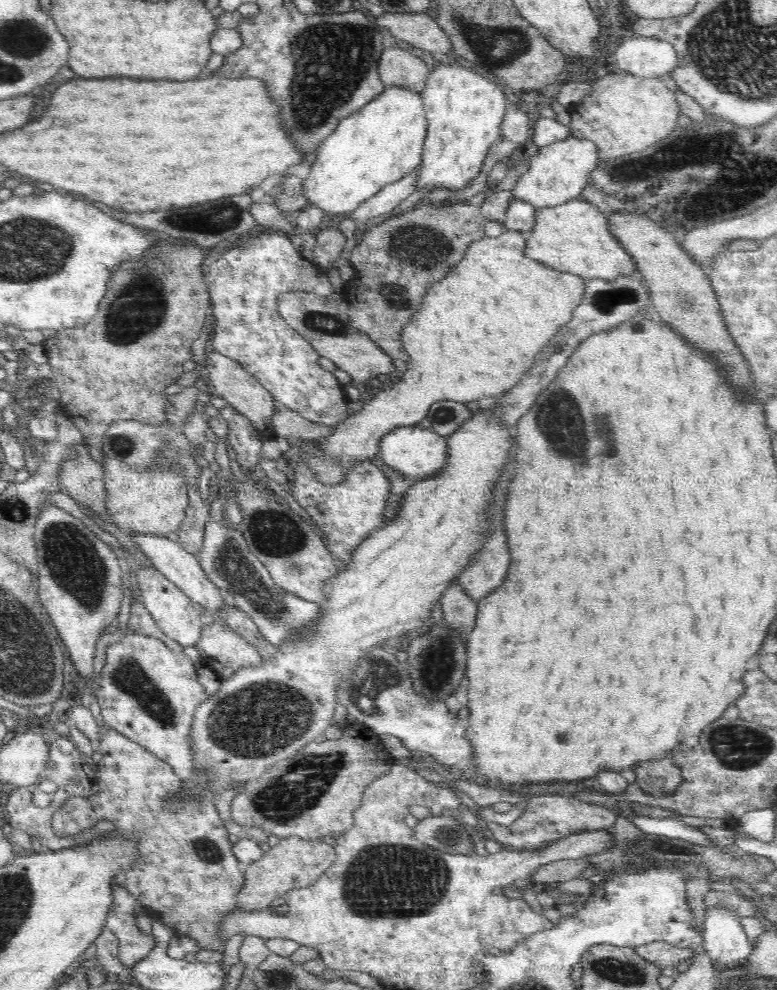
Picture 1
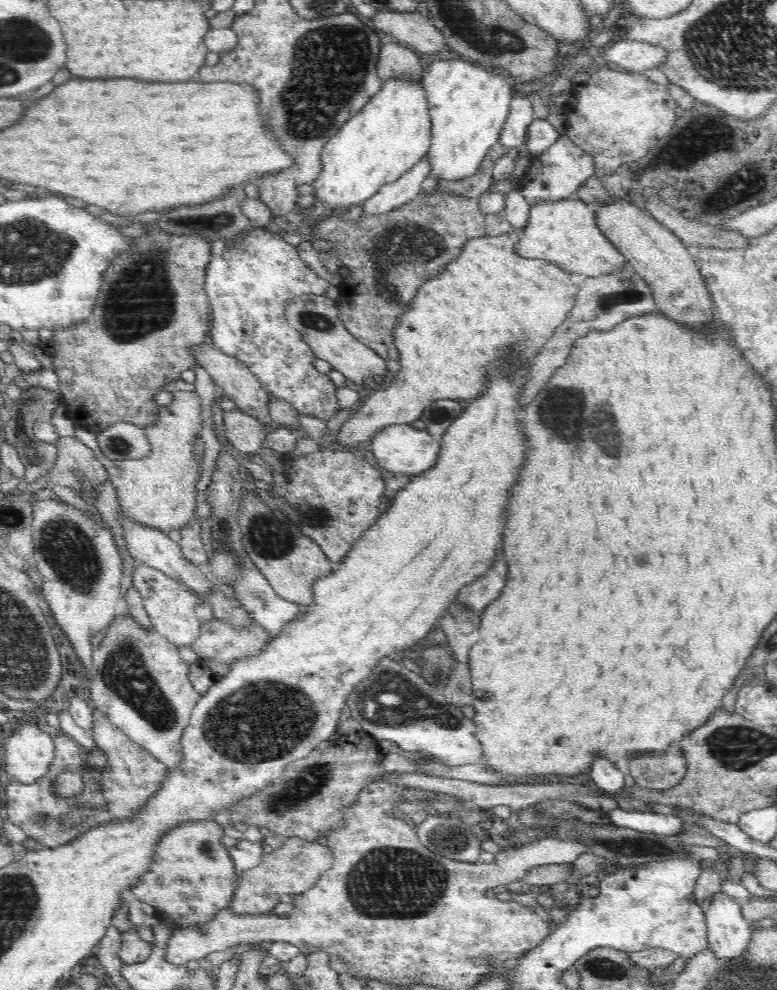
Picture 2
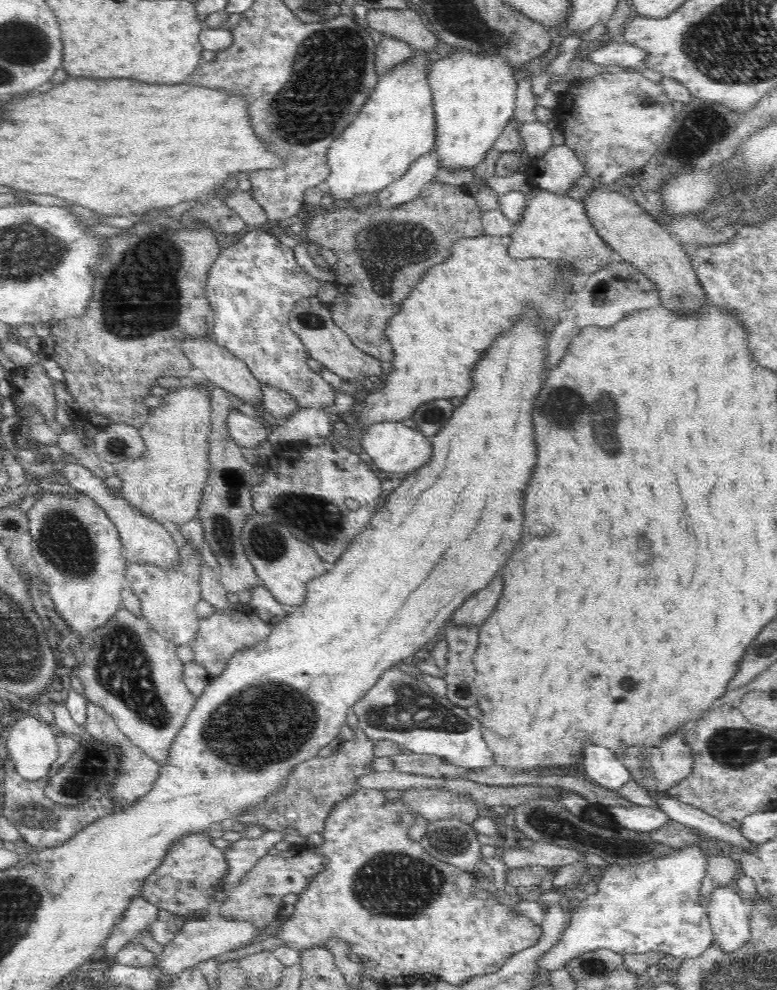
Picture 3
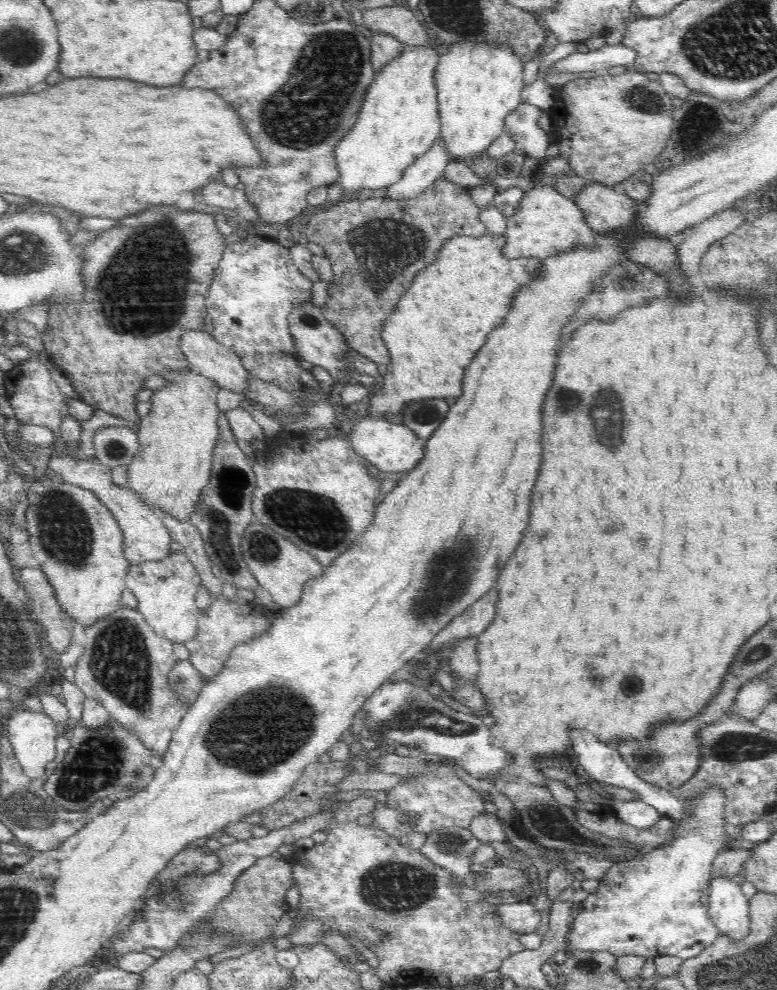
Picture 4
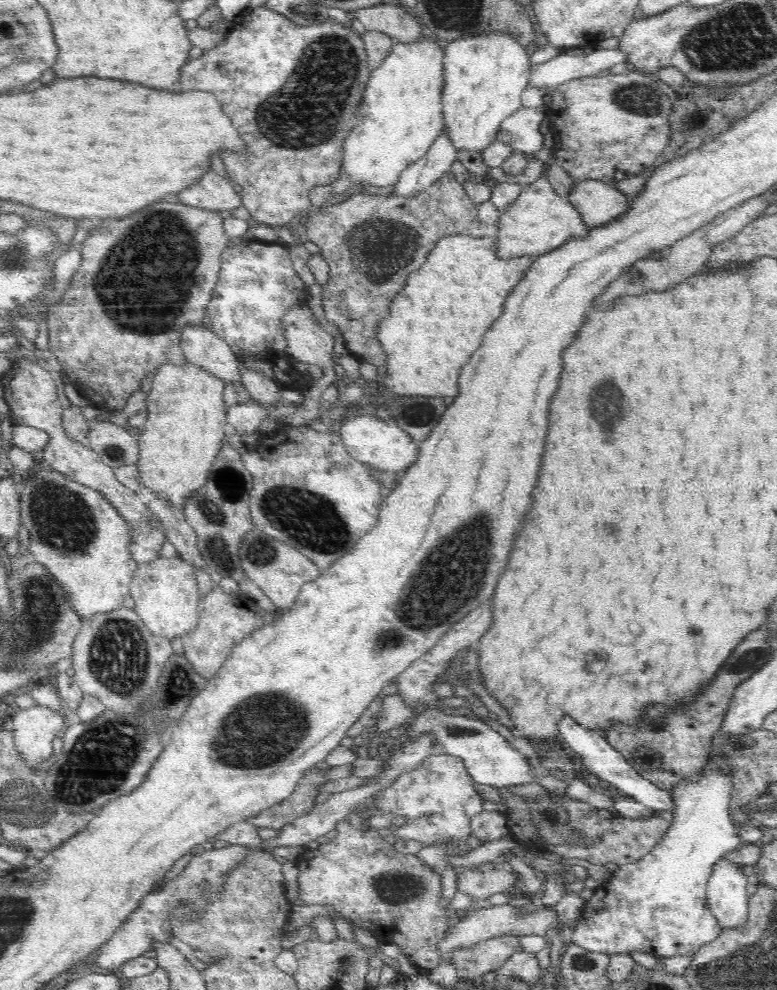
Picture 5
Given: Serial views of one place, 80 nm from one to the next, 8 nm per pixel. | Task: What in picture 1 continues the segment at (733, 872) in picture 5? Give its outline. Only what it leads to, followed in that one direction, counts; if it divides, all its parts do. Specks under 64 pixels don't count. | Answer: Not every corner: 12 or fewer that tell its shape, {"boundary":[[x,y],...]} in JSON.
{"boundary":[[730,907],[707,908],[701,951],[739,967],[753,945]]}

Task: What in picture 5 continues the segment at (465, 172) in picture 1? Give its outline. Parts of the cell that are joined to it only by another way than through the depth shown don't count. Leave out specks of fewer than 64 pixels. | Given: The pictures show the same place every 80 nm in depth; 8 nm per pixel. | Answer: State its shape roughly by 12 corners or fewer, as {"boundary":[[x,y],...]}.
{"boundary":[[500,31],[444,48],[457,151],[496,141],[521,107],[530,48]]}

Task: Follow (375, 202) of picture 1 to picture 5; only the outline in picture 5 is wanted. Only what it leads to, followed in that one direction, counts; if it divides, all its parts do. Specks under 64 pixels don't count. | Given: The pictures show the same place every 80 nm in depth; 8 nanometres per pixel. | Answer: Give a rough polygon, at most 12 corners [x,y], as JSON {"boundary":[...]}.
{"boundary":[[446,130],[407,166],[394,194],[414,196],[457,160]]}

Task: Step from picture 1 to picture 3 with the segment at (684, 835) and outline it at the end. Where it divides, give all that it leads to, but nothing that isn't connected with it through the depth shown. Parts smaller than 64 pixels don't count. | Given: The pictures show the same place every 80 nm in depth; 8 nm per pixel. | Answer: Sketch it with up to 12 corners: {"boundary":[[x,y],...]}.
{"boundary":[[608,806],[615,826],[646,833],[672,822],[650,806]]}

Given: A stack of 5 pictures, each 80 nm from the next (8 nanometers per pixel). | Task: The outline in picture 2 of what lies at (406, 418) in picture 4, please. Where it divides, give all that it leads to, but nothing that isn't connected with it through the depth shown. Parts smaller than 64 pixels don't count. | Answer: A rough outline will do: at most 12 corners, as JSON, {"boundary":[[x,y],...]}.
{"boundary":[[457,400],[429,404],[420,415],[424,431],[442,440],[463,411]]}

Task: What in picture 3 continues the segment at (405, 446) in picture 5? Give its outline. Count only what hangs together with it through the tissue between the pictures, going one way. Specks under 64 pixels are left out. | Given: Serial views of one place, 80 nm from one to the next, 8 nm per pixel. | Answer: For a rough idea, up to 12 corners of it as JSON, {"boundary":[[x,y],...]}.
{"boundary":[[402,422],[360,440],[380,470],[407,474],[431,459],[431,438]]}

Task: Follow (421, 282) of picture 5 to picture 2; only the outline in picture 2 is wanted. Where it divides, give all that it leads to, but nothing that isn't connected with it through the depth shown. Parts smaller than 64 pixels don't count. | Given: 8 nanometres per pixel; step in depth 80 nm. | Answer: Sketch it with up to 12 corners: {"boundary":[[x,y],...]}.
{"boundary":[[464,243],[400,317],[400,371],[341,426],[368,449],[442,399],[471,401],[512,346],[566,320],[570,273]]}

